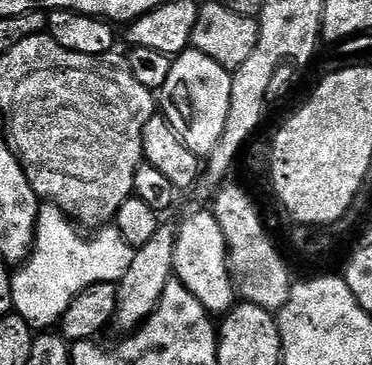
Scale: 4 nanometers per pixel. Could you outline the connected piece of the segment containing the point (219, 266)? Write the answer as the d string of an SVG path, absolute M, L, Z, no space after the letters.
M210 209L191 214L183 223L178 223L175 236L174 277L207 309L212 316L222 316L236 305L235 283L231 281L231 270L227 266L227 241Z

